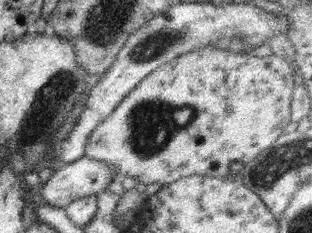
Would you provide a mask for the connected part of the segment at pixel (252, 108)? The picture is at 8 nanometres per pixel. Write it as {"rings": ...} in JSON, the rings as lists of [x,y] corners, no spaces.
{"rings":[[[214,46],[190,51],[142,78],[118,107],[90,133],[84,156],[110,165],[114,180],[134,177],[151,190],[181,177],[224,177],[240,173],[246,163],[272,146],[291,123],[296,68],[295,62],[274,53],[258,57],[246,52],[234,54]]]}

